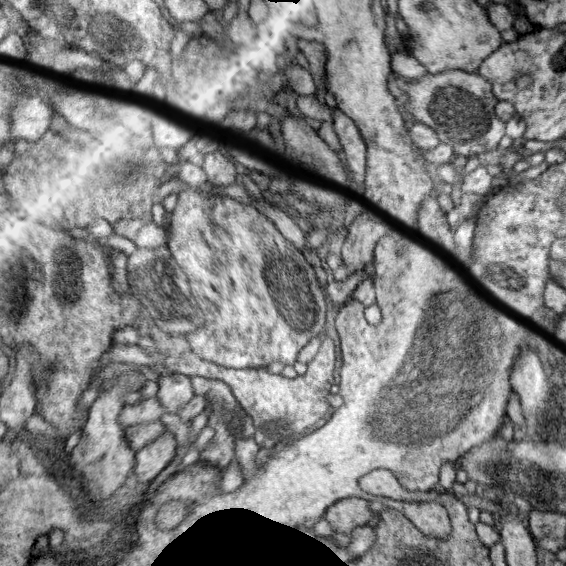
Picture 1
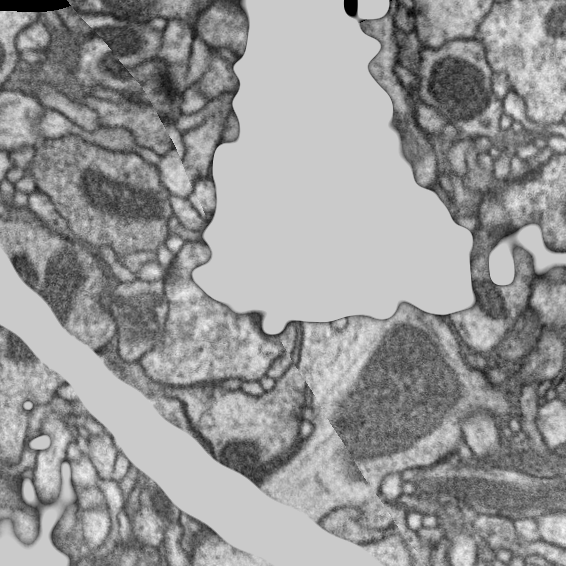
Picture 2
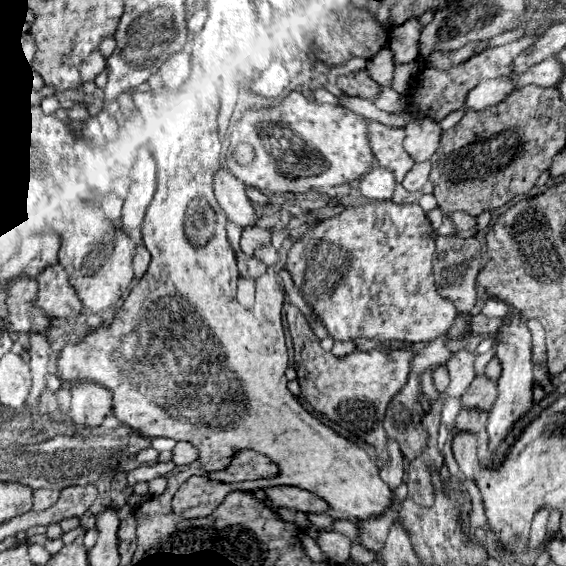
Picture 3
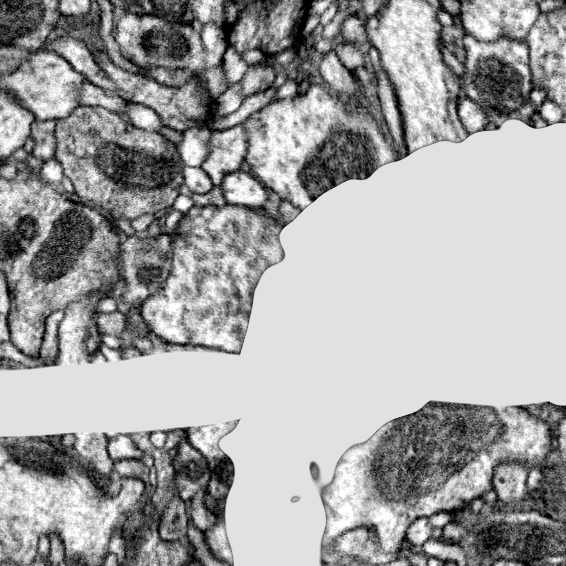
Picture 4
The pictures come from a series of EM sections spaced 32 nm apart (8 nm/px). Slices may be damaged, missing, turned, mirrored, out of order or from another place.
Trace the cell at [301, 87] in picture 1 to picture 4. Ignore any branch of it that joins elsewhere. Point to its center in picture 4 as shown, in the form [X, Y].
[354, 31]

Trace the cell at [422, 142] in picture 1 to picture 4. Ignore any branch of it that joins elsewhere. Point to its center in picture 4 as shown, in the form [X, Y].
[475, 119]

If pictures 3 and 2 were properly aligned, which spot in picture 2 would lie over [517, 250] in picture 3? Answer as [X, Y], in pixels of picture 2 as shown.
[76, 296]

